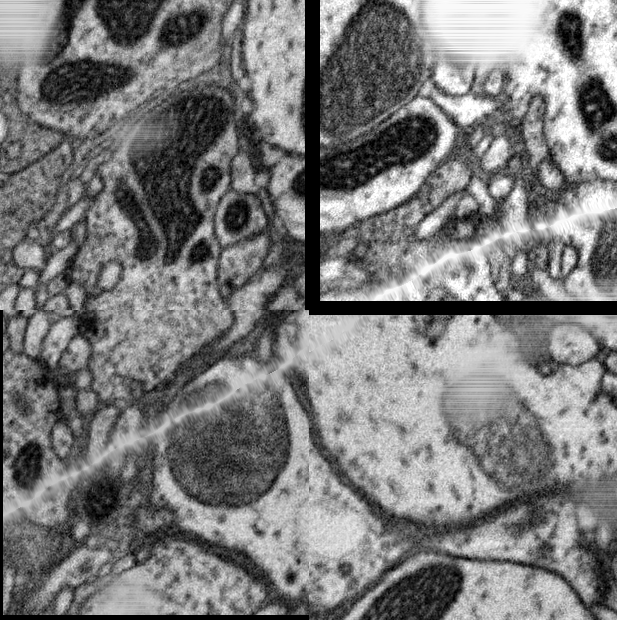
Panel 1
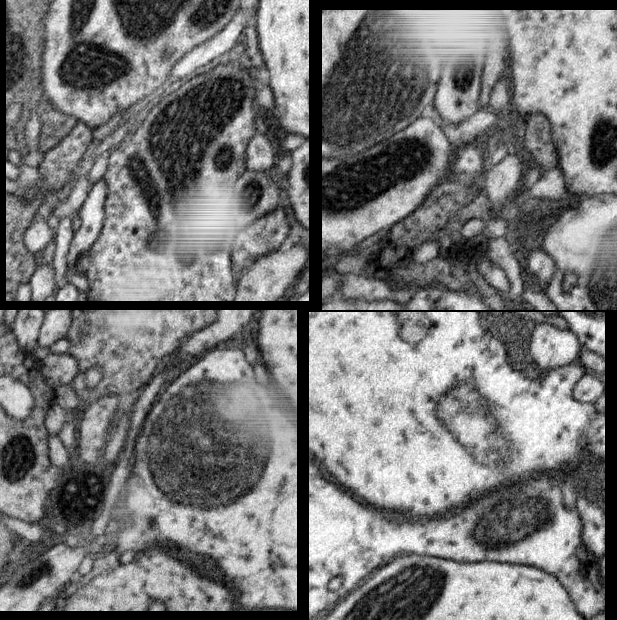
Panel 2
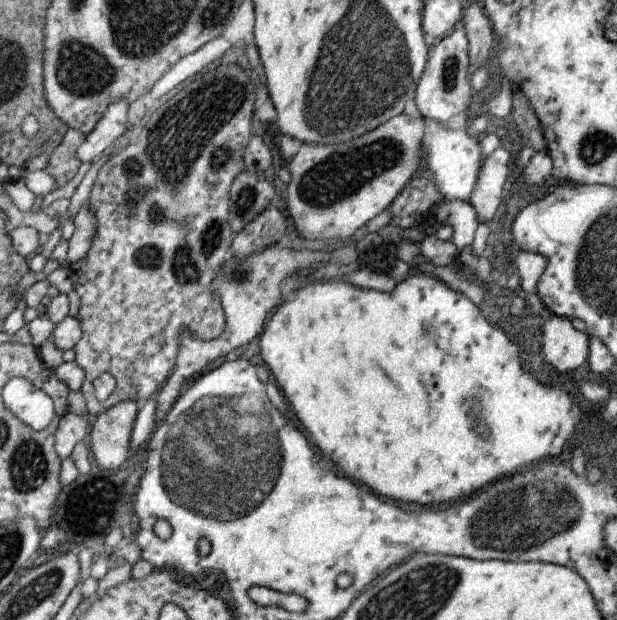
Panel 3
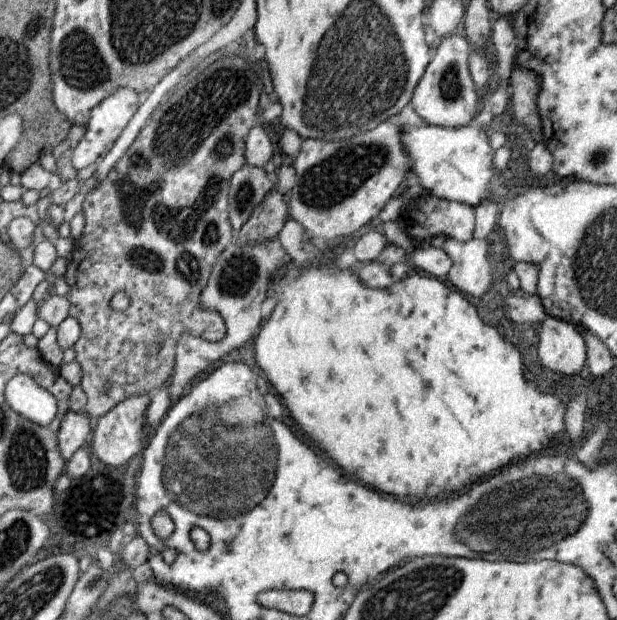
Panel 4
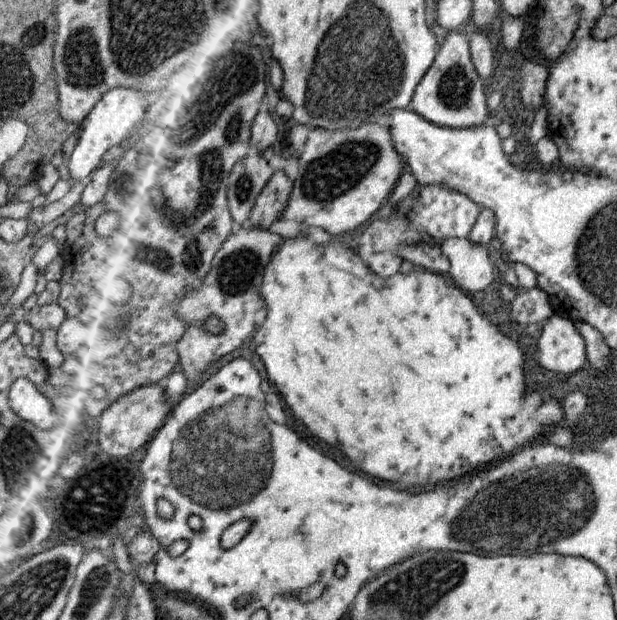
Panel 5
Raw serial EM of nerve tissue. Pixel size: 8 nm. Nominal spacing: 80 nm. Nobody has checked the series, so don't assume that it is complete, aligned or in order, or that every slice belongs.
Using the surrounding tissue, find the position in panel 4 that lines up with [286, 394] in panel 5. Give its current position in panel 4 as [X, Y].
[283, 400]

